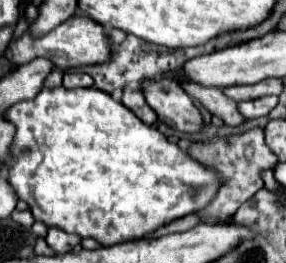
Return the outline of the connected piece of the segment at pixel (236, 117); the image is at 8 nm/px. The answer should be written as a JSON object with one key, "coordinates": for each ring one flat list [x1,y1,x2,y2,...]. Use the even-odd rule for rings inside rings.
{"coordinates":[[183,82,183,90,197,98,213,116,219,116,227,126,241,126,247,118,237,110,237,102,227,98,219,88,203,88,193,82]]}

